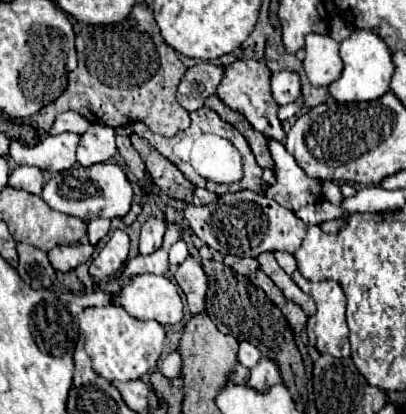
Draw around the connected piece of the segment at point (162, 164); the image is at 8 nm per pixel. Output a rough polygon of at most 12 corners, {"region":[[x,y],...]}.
{"region":[[131,135],[153,183],[173,199],[191,203],[195,185],[147,139]]}

